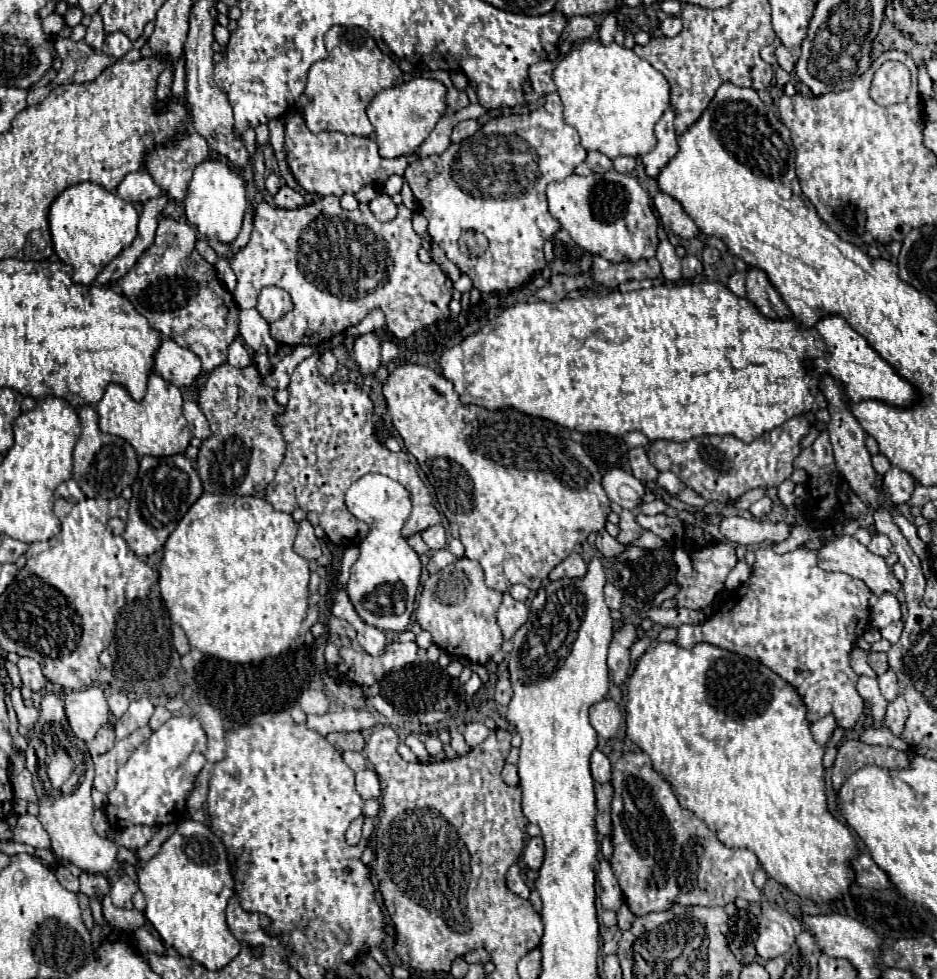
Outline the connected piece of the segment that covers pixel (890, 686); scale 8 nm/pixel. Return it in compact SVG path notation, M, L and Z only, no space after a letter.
M891 668L885 674L877 676L877 680L879 680L879 688L881 688L881 694L885 700L891 700L897 696L897 676Z

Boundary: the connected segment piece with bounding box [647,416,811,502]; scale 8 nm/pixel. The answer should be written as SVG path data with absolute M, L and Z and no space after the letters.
M795 416L783 426L759 436L751 444L745 444L735 436L697 436L687 442L655 440L653 450L649 446L647 454L659 472L671 470L685 482L685 486L693 488L705 500L735 502L753 488L779 486L791 476L793 460L801 452L801 442L807 436L809 426L811 424L805 416Z

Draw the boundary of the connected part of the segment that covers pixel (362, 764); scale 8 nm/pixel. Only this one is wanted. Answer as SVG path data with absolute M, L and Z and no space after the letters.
M343 752L343 760L345 760L347 766L351 766L351 770L355 770L355 772L367 768L367 760L365 760L365 756L359 754L359 752Z

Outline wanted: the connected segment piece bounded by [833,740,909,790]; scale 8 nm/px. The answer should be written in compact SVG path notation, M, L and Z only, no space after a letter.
M845 740L837 750L837 760L833 764L833 788L839 790L843 780L855 770L875 764L883 768L905 768L909 766L907 754L885 746L869 746L861 740Z

